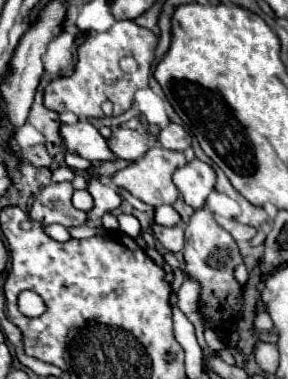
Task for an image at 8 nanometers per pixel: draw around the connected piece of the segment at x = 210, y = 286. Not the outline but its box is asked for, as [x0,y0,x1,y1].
[185,207,243,329]

